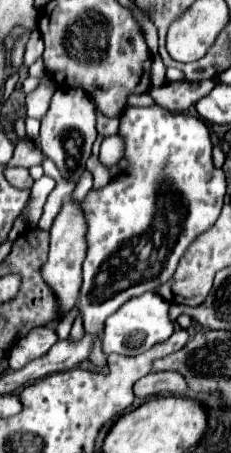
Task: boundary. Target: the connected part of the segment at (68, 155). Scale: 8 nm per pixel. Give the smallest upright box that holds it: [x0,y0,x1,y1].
[40,89,96,183]

